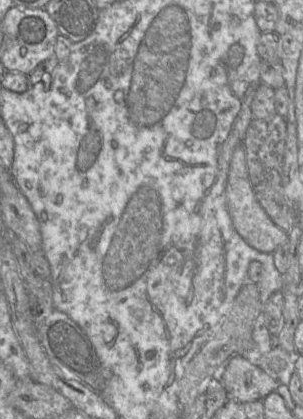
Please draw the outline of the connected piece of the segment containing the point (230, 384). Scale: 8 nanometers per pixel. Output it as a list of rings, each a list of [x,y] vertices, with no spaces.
[[[233,355],[224,363],[219,378],[229,397],[243,403],[263,400],[281,384],[241,355]]]

